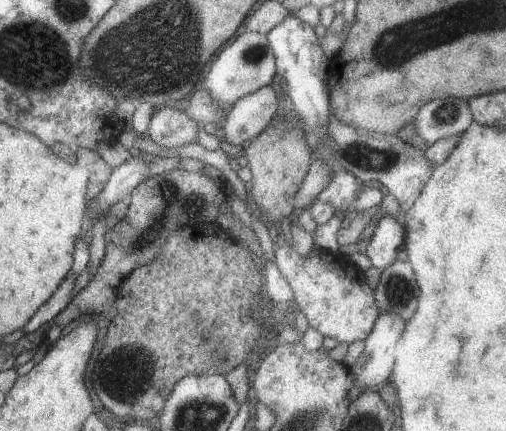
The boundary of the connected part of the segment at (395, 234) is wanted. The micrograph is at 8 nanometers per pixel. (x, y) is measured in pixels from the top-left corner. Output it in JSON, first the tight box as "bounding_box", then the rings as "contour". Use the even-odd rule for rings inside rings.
{"bounding_box":[365,214,405,269],"contour":[[[390,214],[381,216],[365,254],[370,258],[371,265],[378,269],[386,269],[394,263],[398,251],[405,243],[405,229]]]}

